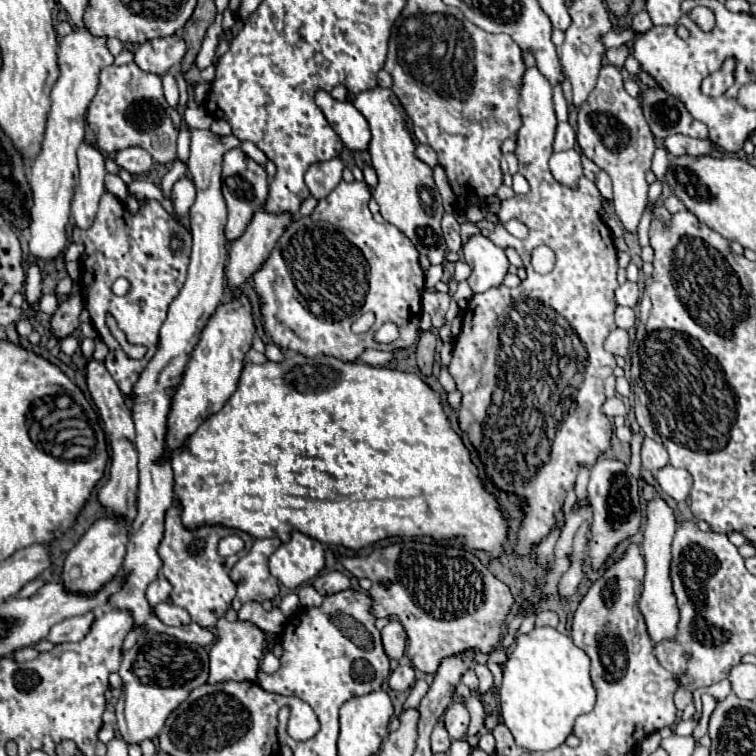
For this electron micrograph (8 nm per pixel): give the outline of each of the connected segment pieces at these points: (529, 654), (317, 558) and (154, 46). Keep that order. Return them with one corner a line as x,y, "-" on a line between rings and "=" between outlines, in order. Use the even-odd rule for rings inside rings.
544,626
516,638
516,646
504,666
500,708
504,724
510,728
518,746
534,752
564,744
576,716
590,712
594,702
596,690
590,680
590,658
570,636
=
292,532
290,542
282,544
270,556
270,572
286,588
298,588
300,584
316,578
324,568
324,546
318,540
302,532
=
174,34
174,36
156,38
156,40
148,40
148,42
140,44
138,50
134,52
136,54
134,62
144,72
164,76
170,68
174,68
176,64
182,62
184,52
186,52
186,46
184,46
182,36

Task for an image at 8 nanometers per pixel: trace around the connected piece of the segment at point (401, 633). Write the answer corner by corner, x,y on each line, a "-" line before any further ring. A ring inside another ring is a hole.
390,620
388,626
382,628
382,644
384,652
392,660
400,660
406,650
406,630
398,620

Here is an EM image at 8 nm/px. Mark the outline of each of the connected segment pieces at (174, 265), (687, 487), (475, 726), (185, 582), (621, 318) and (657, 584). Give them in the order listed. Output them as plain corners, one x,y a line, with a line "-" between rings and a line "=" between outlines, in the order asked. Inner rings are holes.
104,192
92,228
88,228
88,230
74,228
72,242
84,244
84,248
86,248
82,254
82,264
86,270
82,280
86,280
88,274
92,272
92,290
88,290
88,288
84,290
86,308
90,312
92,324
100,332
100,338
110,348
110,354
106,356
104,364
106,364
108,372
112,374
112,378
116,380
122,394
126,394
128,398
134,398
134,394
132,394
134,382
138,380
138,374
146,368
146,364
150,362
150,358
156,352
158,330
160,330
162,322
166,320
168,304
178,296
178,290
182,290
182,286
184,286
188,258
190,258
190,246
192,246
190,232
176,218
172,218
158,200
142,200
140,212
130,214
128,208
118,198
-
174,234
180,236
180,240
182,240
182,248
178,254
170,248
170,240
-
118,276
124,276
130,282
130,292
126,296
116,296
110,290
114,278
118,278
-
106,312
110,312
116,318
120,330
126,334
126,340
130,344
142,344
148,348
148,352
142,360
130,360
122,352
120,344
114,340
114,336
110,334
110,330
104,322
=
666,464
662,470
658,470
656,474
656,482
658,486
672,496
676,502
682,502
688,498
690,490
692,490
692,478
688,474
688,470
684,468
674,468
670,464
=
480,692
470,694
470,696
464,700
464,704
466,704
468,712
472,714
472,716
470,716
470,718
472,718
472,722
470,722
468,726
467,735
474,736
474,734
478,734
478,732
480,732
480,728
482,728
482,724
484,724
486,704
484,704
484,700
482,700
482,694
480,694
=
172,506
166,512
166,532
164,532
164,540
158,546
158,554
162,558
162,572
166,576
166,580
172,584
172,592
170,592
170,600
172,604
184,608
192,622
196,622
202,628
214,628
218,618
222,618
226,614
226,610
230,608
230,602
234,600
236,594
236,586
230,580
228,572
232,570
232,566
250,552
250,546
254,544
254,538
246,532
234,530
234,528
220,528
220,526
200,526
196,530
186,530
180,522
180,506
-
228,534
236,534
244,540
244,550
238,552
236,556
220,556
218,554
218,542
220,538
228,536
=
618,306
616,308
616,326
618,328
630,330
630,328
634,328
635,324
636,316
632,308
626,308
626,306
=
648,482
644,484
642,496
648,500
648,520
646,520
644,544
642,544
644,562
646,562
646,578
644,578
644,590
640,596
640,612
646,620
652,642
660,642
664,638
676,636
676,624
680,618
676,598
672,594
672,582
670,582
670,560
672,560
670,546
676,534
676,520
674,520
674,512
670,510
670,506
656,494
654,486
650,486

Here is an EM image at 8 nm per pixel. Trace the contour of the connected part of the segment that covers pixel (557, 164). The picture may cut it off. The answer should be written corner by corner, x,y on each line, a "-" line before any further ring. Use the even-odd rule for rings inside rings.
576,150
566,152
554,152
550,158
550,170
558,182
564,186
576,188
578,178
582,178
582,160

